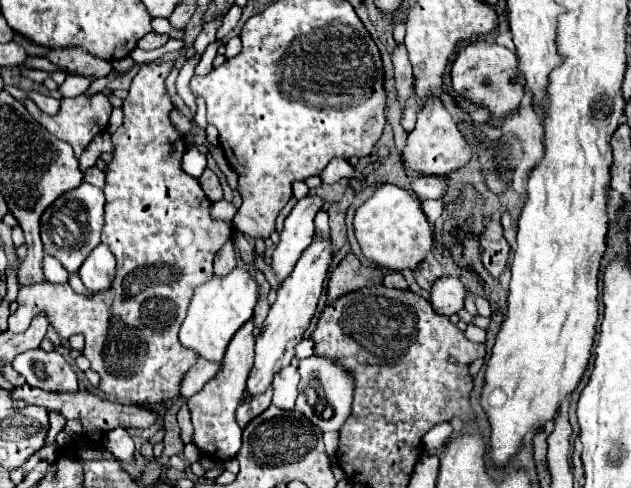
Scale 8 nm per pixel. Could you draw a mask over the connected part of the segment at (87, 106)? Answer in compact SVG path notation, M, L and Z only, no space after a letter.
M98 93L98 95L92 95L92 97L78 95L78 97L72 97L72 99L62 99L62 107L60 107L58 115L42 113L32 101L26 101L26 109L52 135L56 135L58 139L70 143L76 151L76 157L80 157L82 151L90 145L90 141L108 127L108 119L110 119L110 113L112 113L112 105L110 105L110 101L104 93Z

